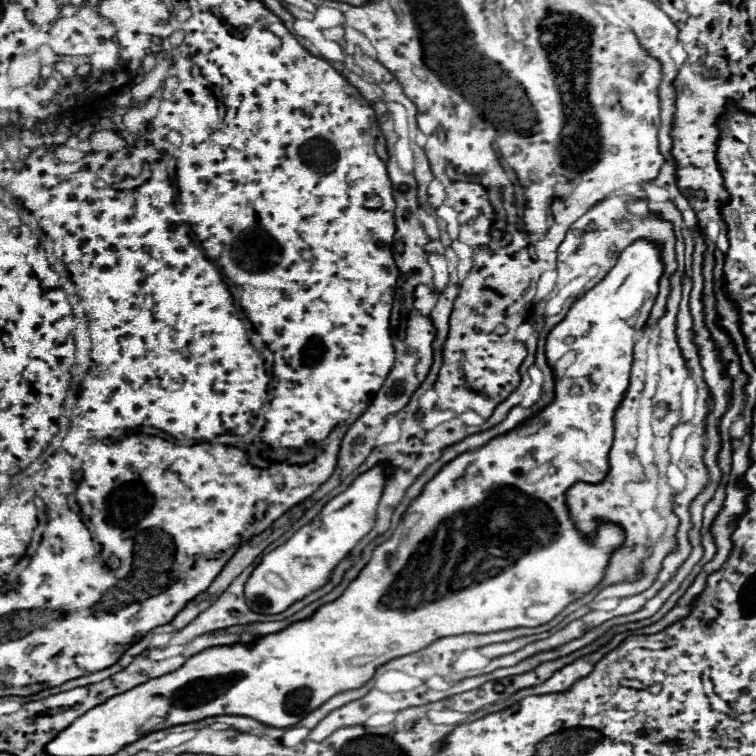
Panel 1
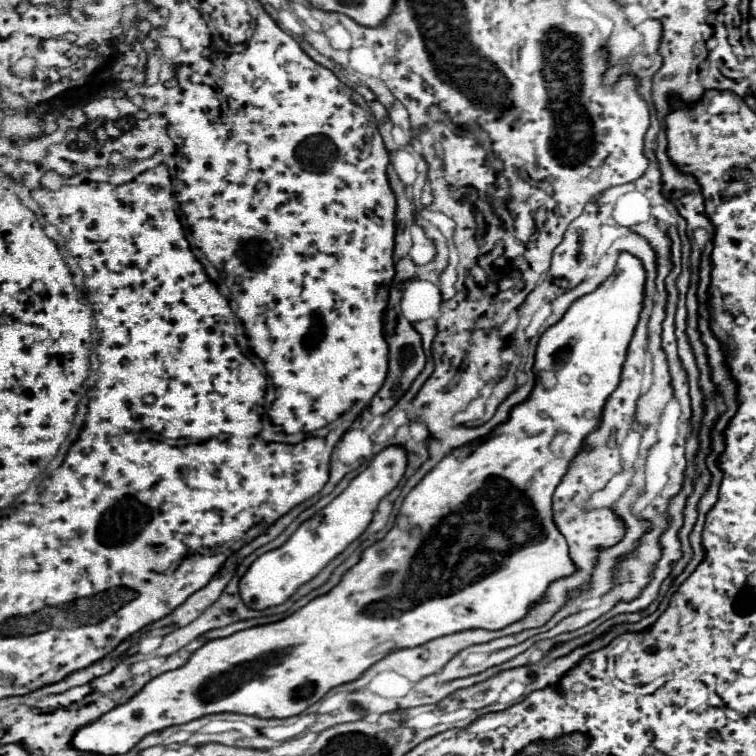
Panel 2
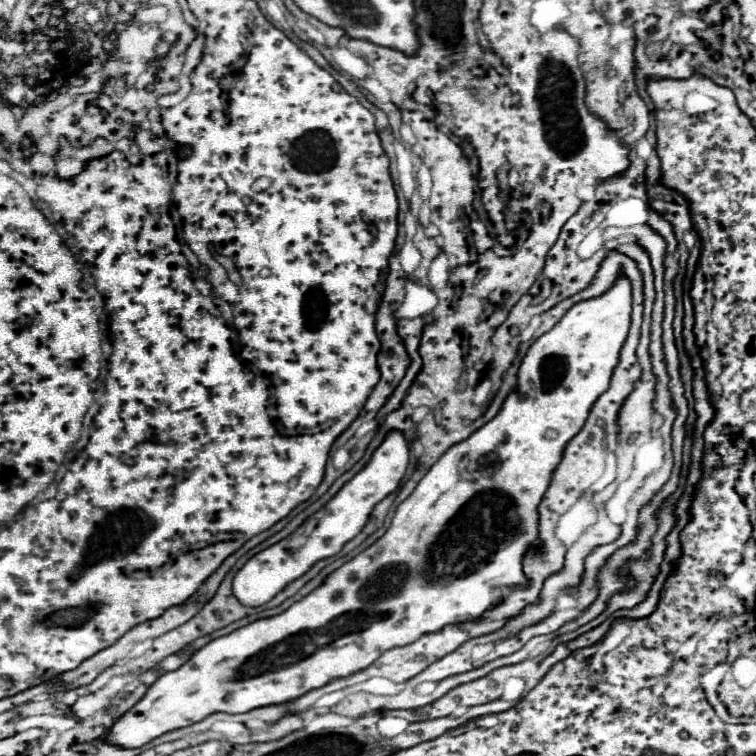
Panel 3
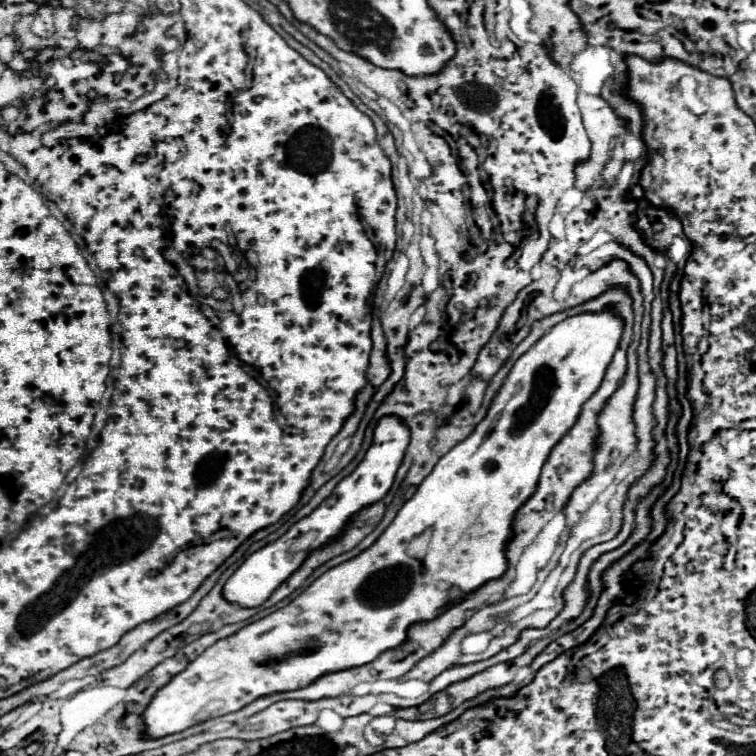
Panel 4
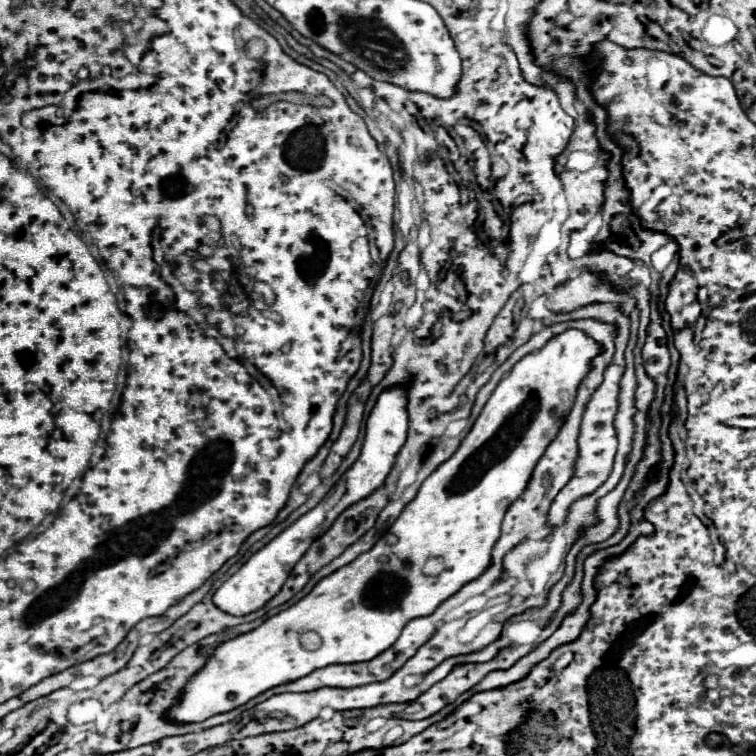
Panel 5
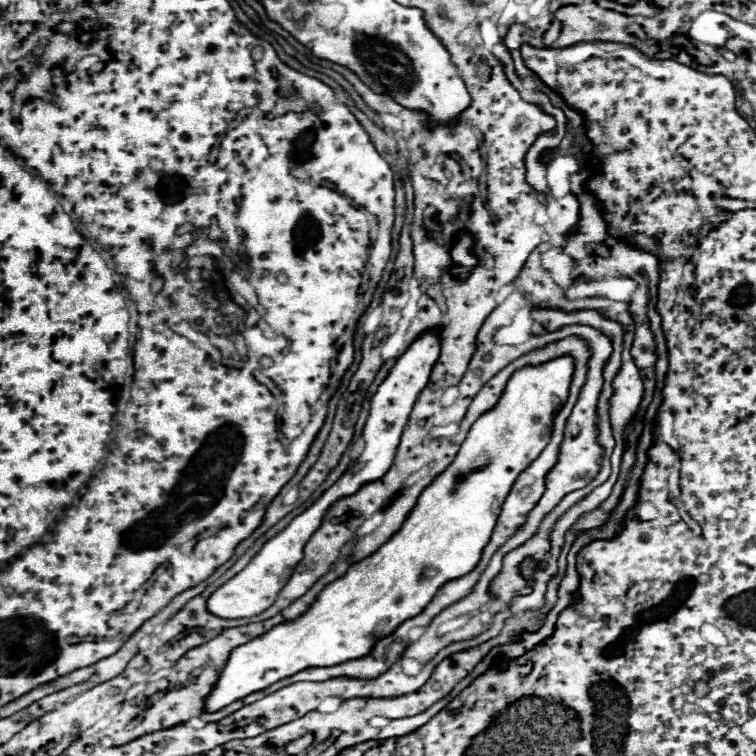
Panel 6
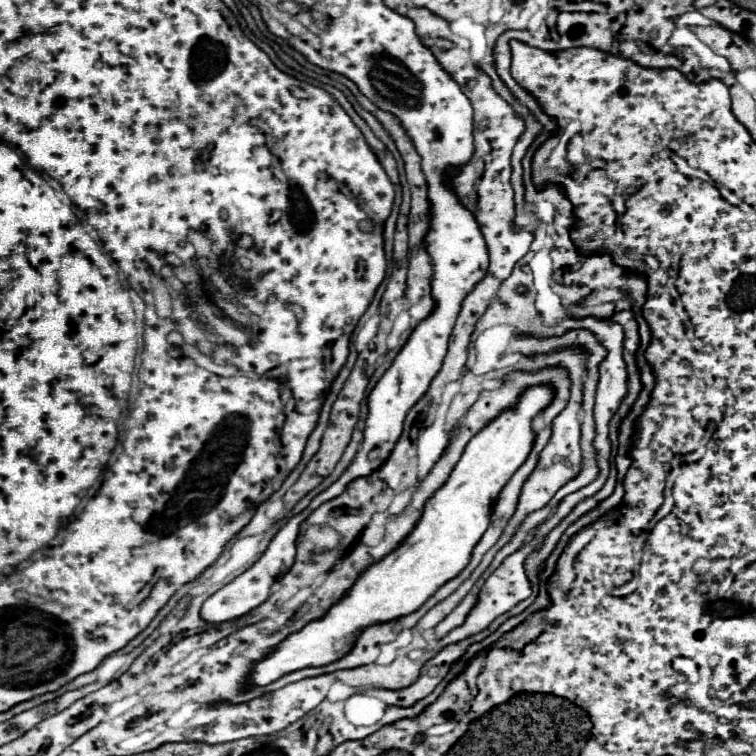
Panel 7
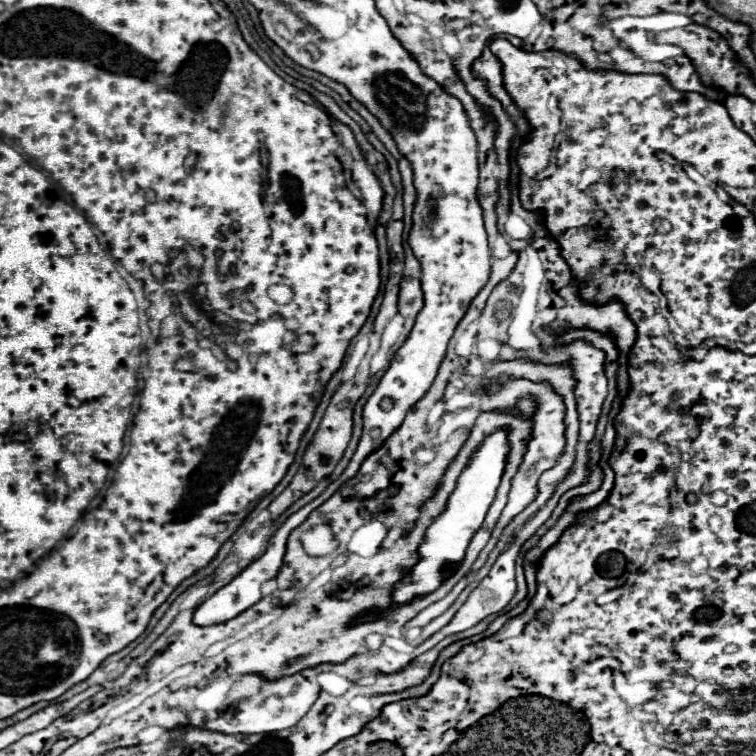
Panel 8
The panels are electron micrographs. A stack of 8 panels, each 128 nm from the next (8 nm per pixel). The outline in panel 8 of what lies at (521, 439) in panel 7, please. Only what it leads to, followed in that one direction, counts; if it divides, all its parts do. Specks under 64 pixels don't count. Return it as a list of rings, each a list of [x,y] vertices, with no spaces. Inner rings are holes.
[[[498,430],[492,436],[488,436],[484,440],[484,444],[474,452],[468,466],[464,468],[464,472],[458,478],[456,490],[448,498],[446,512],[440,514],[430,524],[430,528],[426,530],[426,540],[418,550],[420,562],[406,574],[406,578],[400,584],[394,586],[394,596],[392,596],[394,604],[406,604],[416,596],[430,594],[448,576],[448,570],[444,568],[444,564],[450,562],[452,566],[456,566],[464,558],[464,550],[466,550],[470,538],[482,526],[482,520],[484,520],[484,516],[486,516],[486,512],[488,512],[488,508],[496,496],[496,488],[498,488],[500,476],[504,472],[506,454],[508,454],[506,430]]]

